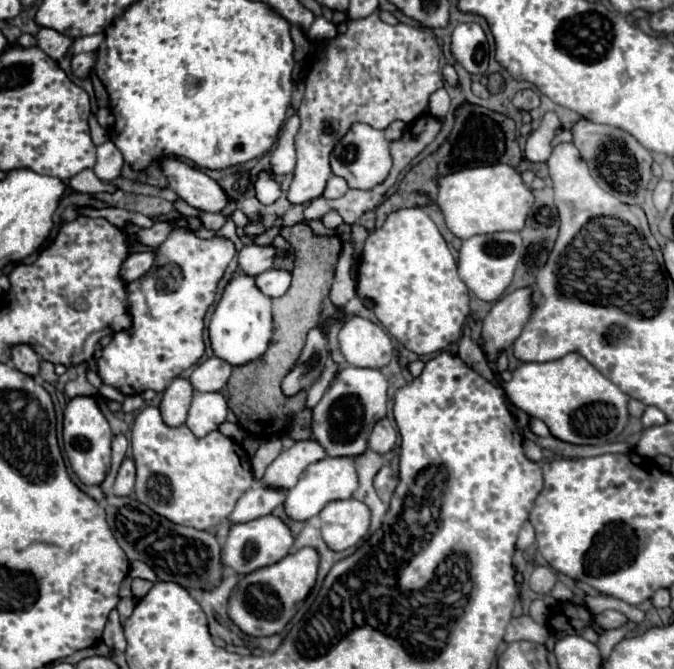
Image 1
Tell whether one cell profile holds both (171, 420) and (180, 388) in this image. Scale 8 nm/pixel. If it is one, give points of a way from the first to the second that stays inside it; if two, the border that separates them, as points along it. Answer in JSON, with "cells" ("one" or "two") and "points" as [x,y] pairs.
{"cells":"one","points":[[176,404]]}

